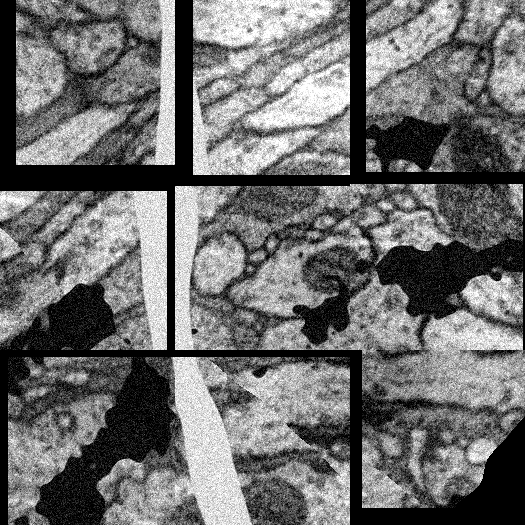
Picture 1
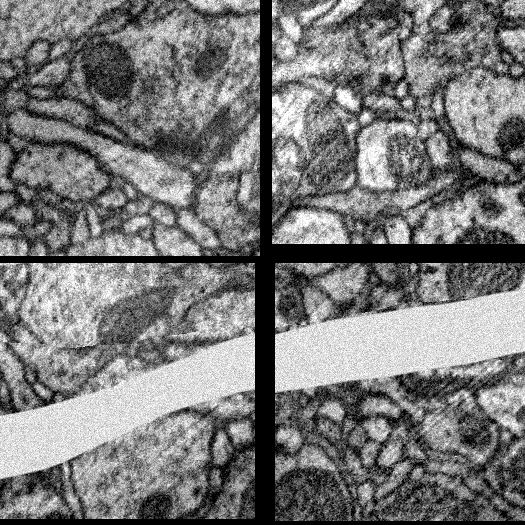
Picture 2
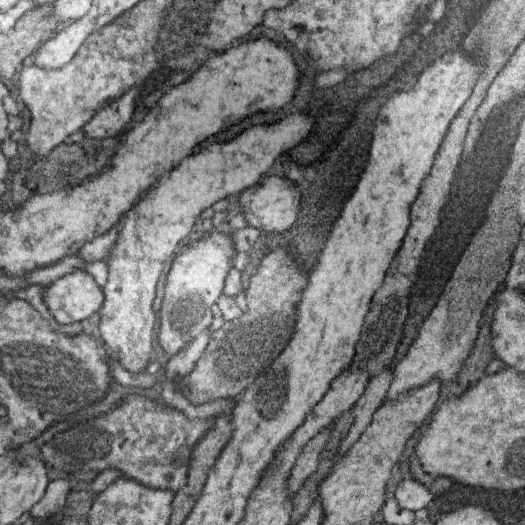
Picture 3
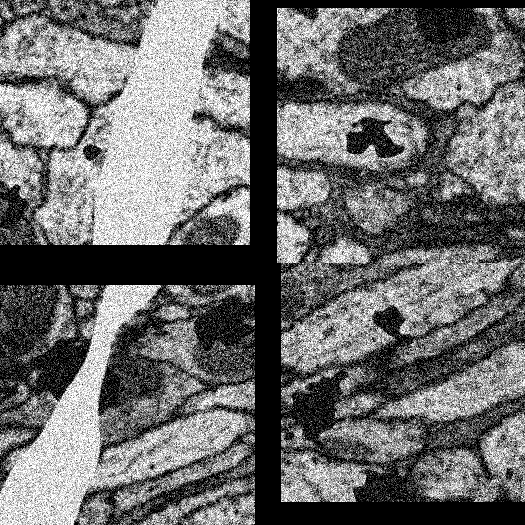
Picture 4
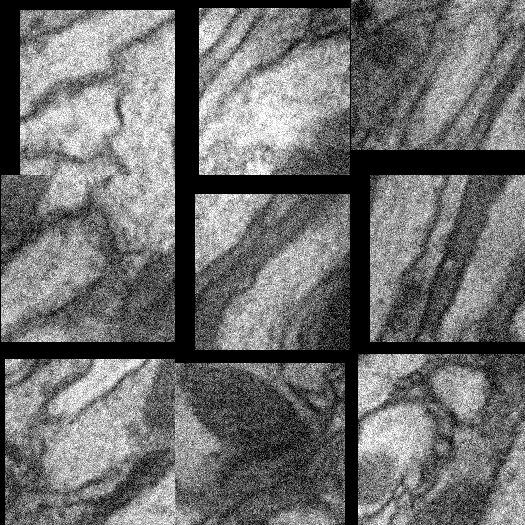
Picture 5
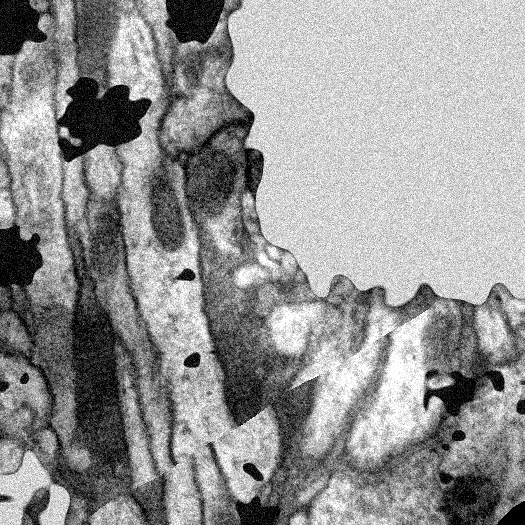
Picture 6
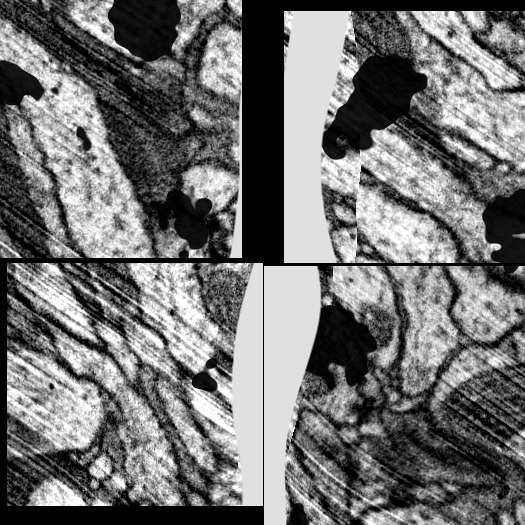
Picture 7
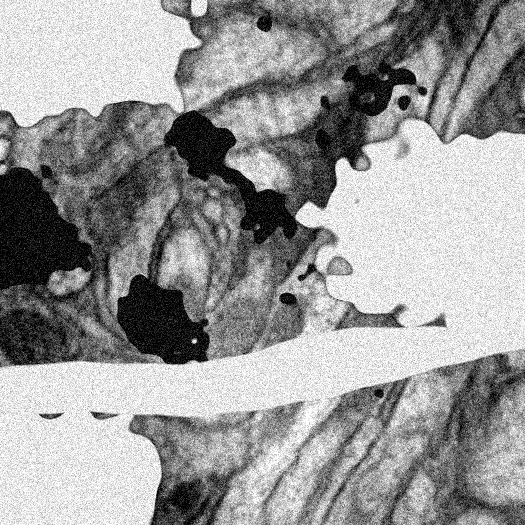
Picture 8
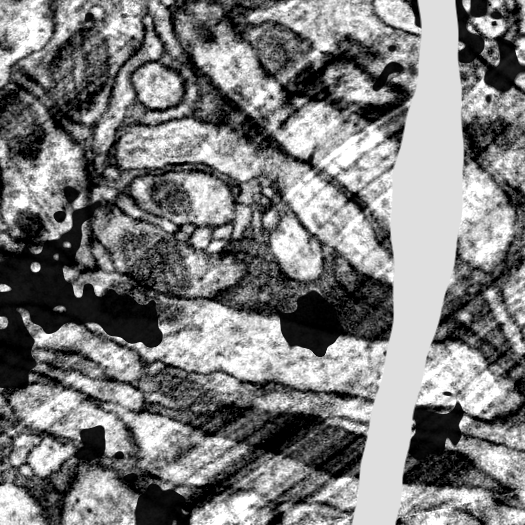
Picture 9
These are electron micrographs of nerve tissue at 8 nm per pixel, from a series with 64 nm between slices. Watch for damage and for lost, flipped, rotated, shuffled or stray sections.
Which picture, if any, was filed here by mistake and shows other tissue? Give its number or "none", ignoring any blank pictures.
2

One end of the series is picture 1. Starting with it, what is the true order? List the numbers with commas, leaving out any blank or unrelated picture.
1, 4, 5, 7, 3, 9, 8, 6

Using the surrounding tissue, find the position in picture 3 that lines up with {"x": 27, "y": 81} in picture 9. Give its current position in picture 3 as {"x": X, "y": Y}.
{"x": 40, "y": 427}

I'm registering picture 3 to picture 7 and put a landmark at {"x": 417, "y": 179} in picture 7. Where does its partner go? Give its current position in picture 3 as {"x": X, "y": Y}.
{"x": 151, "y": 153}

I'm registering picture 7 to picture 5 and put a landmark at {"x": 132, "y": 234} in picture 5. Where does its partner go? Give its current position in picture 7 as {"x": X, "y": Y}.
{"x": 179, "y": 46}

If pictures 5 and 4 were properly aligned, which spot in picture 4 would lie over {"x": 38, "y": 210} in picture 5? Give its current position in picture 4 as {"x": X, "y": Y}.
{"x": 408, "y": 80}

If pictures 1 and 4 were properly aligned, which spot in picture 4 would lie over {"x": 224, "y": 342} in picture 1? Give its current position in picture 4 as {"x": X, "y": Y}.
{"x": 346, "y": 200}

